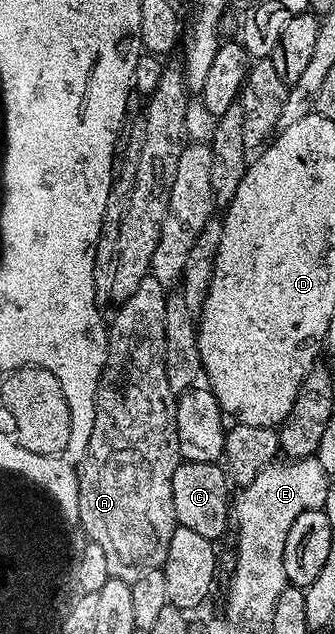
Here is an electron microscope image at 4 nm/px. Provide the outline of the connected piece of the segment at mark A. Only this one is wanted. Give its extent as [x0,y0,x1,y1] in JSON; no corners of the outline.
[76,275,182,582]

